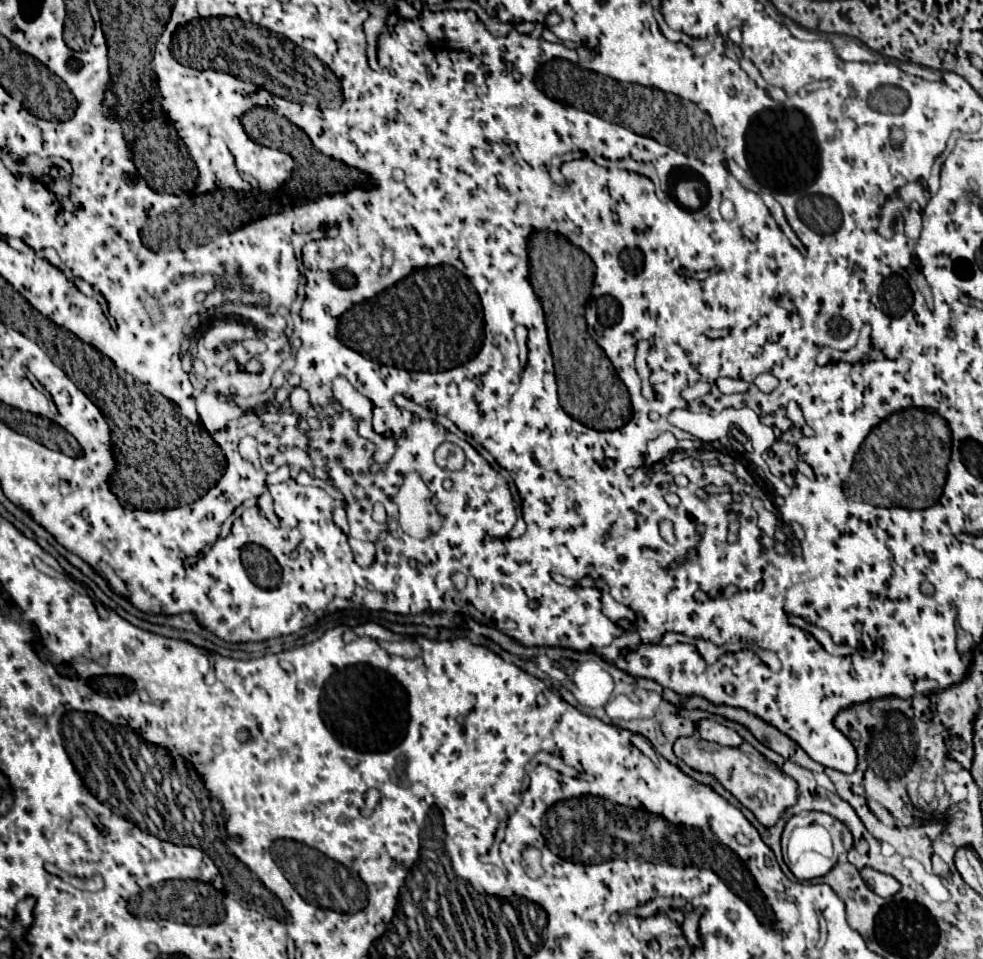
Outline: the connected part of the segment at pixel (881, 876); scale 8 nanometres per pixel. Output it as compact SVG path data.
M864 868L862 870L862 878L864 882L868 884L870 890L874 890L878 896L894 896L898 890L900 890L900 882L896 878L892 878L890 874L884 874L884 872L878 872L874 868Z

